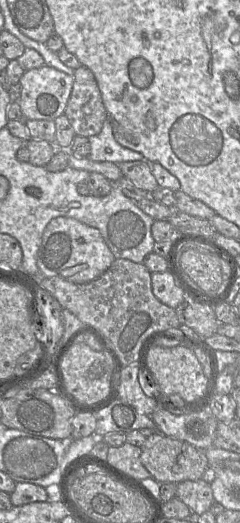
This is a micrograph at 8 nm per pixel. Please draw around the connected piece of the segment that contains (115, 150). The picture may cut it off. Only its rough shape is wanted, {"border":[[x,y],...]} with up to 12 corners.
{"border":[[110,121],[97,135],[88,137],[96,162],[116,164],[150,161],[141,153],[121,146]]}

